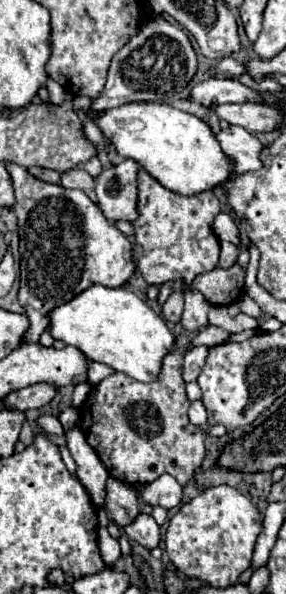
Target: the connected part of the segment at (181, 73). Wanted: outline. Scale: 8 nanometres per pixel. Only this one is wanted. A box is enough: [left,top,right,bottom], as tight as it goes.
[92,16,196,110]

